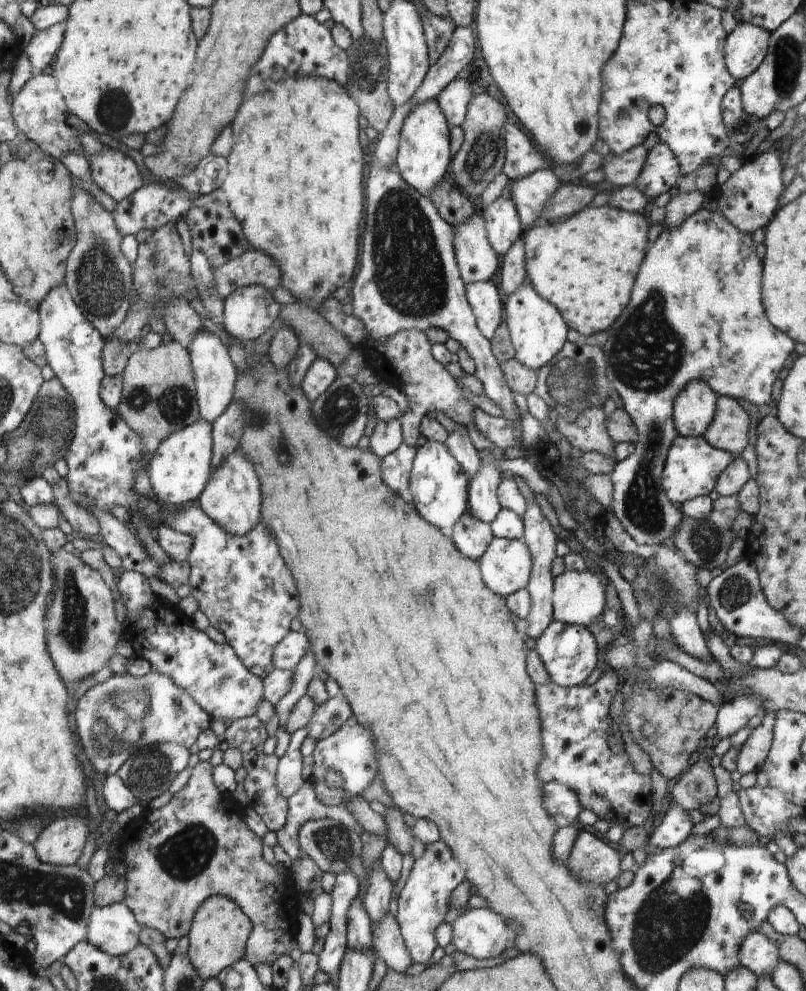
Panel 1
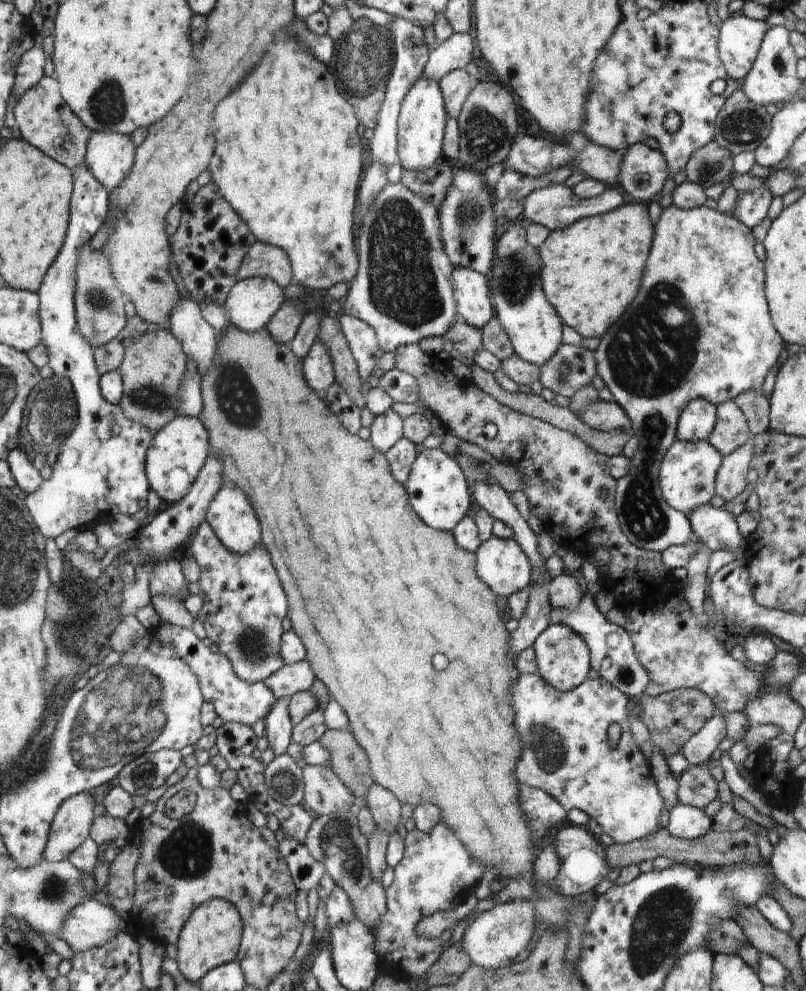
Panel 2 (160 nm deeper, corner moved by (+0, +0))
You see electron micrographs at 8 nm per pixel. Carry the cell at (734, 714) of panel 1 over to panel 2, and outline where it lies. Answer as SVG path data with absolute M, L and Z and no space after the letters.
M726 712L712 716L687 745L681 750L689 765L706 764L718 749L719 743L726 738Z

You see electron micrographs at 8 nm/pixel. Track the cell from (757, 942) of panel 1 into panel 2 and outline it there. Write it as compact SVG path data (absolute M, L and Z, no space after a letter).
M726 920L718 928L712 928L708 936L708 944L714 948L715 954L739 956L740 948L748 946L750 942L738 923L734 920Z

